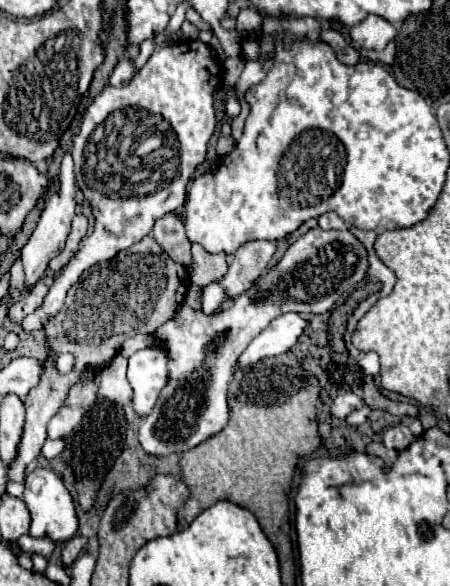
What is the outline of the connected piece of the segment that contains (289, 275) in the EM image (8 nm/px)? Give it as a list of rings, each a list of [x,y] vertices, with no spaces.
[[[320,227],[310,229],[304,233],[296,243],[288,247],[280,263],[266,271],[262,277],[256,279],[256,283],[234,301],[234,307],[228,311],[218,313],[216,317],[204,317],[204,313],[192,311],[188,307],[180,307],[176,317],[164,323],[154,337],[164,341],[168,345],[168,353],[172,353],[172,361],[168,361],[168,385],[160,391],[160,397],[156,401],[156,407],[148,417],[142,419],[138,439],[144,451],[150,455],[168,455],[168,453],[180,453],[196,447],[198,443],[206,441],[208,437],[222,431],[228,423],[228,385],[232,381],[232,373],[236,367],[236,361],[240,353],[246,349],[248,341],[256,337],[256,333],[264,331],[270,321],[274,321],[280,313],[296,311],[302,315],[310,313],[326,313],[334,307],[334,303],[344,295],[350,293],[352,287],[356,287],[360,281],[364,281],[368,275],[368,251],[366,247],[352,235],[350,229],[342,231],[324,231]]]

